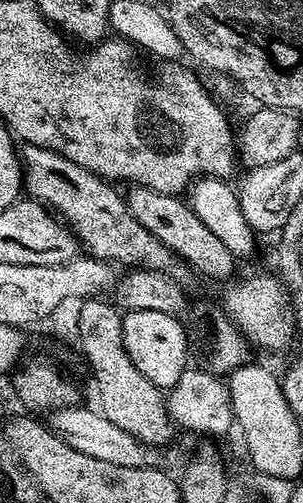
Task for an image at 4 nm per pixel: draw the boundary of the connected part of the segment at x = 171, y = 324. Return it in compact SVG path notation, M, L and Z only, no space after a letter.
M128 310L122 316L123 343L127 347L127 355L131 355L131 363L151 379L163 391L169 391L179 382L179 377L187 368L185 356L190 356L191 341L187 329L177 322L178 318L163 311Z

